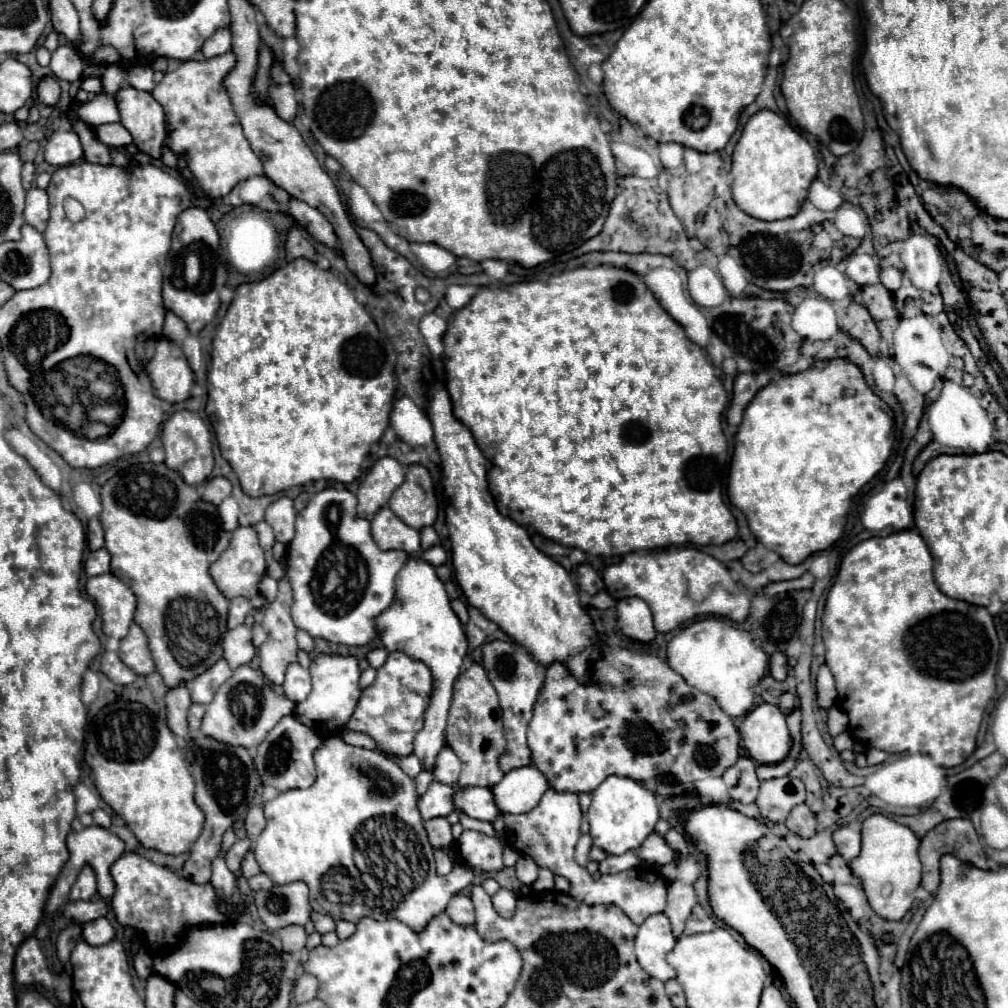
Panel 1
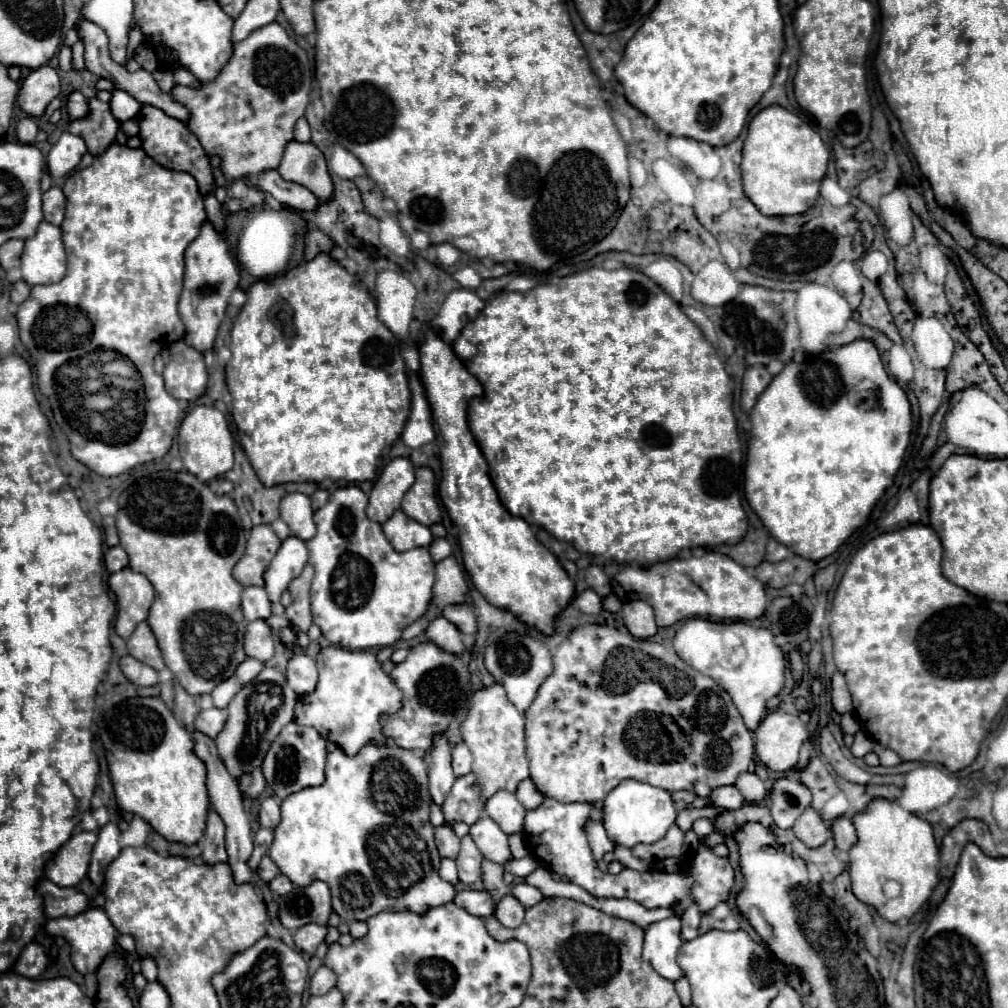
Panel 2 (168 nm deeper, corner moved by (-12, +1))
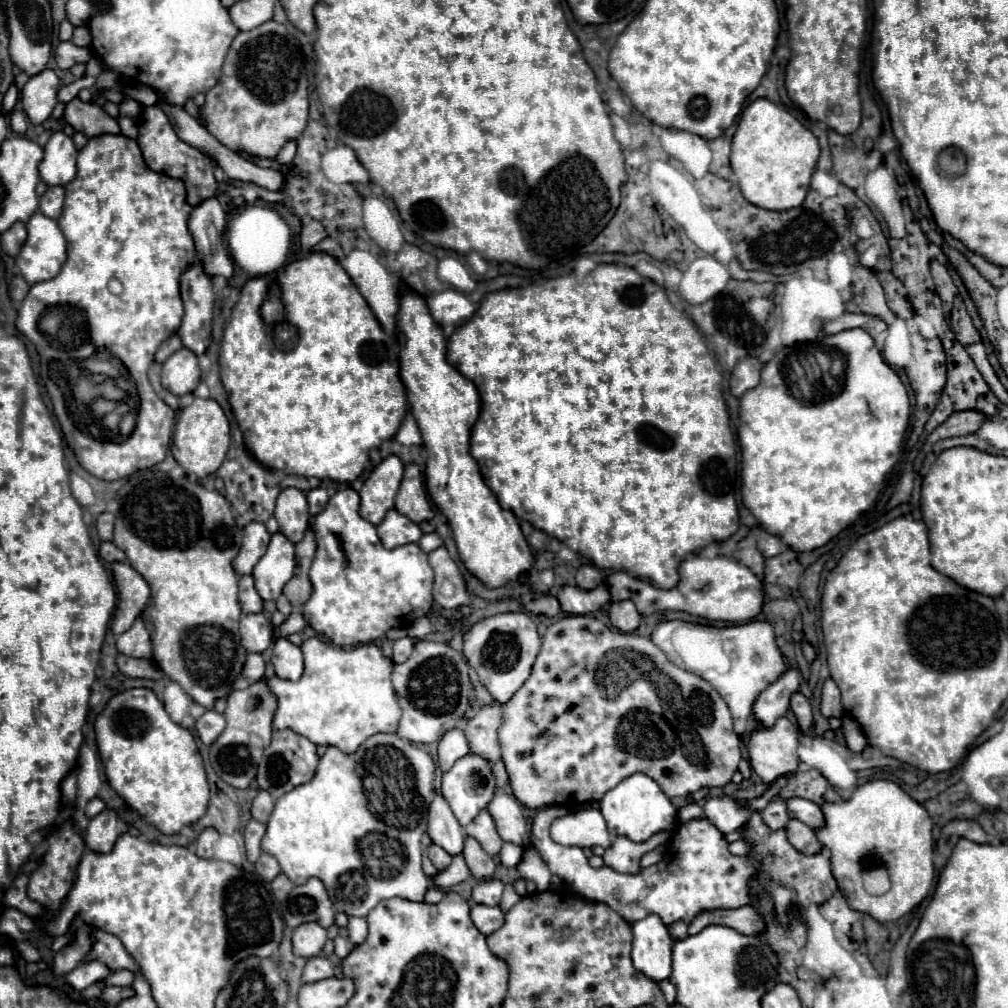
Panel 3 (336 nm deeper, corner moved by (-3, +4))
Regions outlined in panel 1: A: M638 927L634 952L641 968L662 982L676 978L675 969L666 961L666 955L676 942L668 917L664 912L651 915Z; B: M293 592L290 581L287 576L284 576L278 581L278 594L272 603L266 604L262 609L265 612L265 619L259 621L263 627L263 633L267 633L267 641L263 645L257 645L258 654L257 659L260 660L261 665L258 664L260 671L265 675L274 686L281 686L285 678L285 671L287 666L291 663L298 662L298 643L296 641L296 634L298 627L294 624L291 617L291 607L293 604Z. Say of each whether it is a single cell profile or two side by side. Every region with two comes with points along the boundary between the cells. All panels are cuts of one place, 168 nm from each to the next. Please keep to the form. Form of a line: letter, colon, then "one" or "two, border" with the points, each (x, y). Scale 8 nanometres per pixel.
A: one
B: one

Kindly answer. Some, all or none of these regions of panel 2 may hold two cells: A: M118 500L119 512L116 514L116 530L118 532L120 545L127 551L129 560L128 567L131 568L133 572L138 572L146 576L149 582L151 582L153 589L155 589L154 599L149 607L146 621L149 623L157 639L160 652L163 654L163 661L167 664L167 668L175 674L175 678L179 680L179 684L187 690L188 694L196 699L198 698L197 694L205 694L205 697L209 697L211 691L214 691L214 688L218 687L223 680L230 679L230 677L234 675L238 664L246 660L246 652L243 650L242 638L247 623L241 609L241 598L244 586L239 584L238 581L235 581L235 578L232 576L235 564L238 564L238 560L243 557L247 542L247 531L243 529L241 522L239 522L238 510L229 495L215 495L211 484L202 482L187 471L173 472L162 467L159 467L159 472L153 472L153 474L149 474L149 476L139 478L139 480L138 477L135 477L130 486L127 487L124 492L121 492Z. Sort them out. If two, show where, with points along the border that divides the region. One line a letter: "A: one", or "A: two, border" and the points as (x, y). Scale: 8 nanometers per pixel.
A: one

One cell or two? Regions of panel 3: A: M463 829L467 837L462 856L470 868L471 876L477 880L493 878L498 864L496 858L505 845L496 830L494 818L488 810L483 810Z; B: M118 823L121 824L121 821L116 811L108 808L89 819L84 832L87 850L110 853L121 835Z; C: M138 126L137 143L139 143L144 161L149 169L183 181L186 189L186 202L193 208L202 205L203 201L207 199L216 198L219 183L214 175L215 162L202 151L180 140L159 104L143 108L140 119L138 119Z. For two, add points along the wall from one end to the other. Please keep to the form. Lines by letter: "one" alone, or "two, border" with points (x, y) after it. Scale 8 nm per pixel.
A: two, border (467, 835), (469, 834), (490, 855), (496, 857)
B: one
C: one

